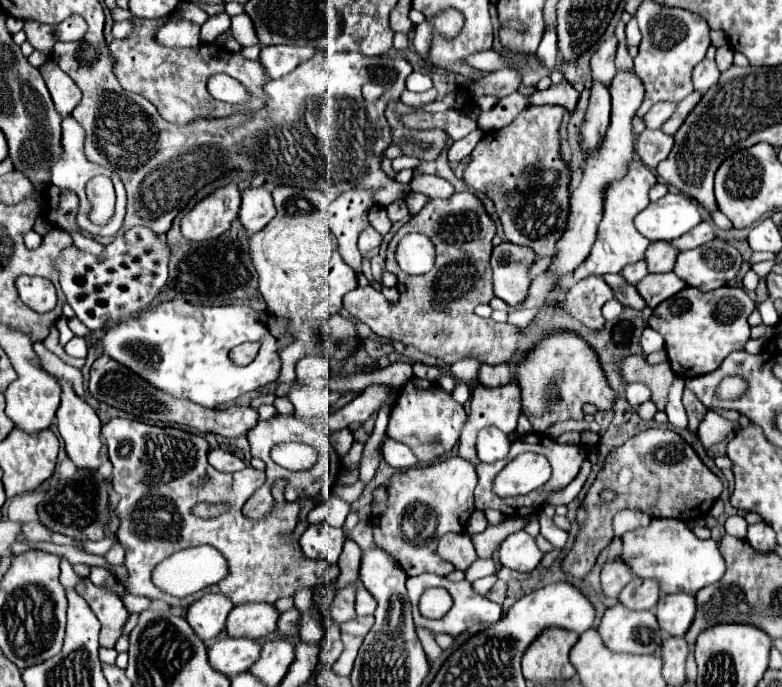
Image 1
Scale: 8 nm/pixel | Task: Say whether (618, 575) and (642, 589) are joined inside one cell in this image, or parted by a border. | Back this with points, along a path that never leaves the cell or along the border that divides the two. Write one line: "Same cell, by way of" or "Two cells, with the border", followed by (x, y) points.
Two cells, with the border (616, 600), (621, 590), (634, 577)

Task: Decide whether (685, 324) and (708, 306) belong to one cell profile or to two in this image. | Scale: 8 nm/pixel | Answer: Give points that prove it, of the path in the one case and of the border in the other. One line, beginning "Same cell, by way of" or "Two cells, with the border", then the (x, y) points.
Same cell, by way of (697, 317)

